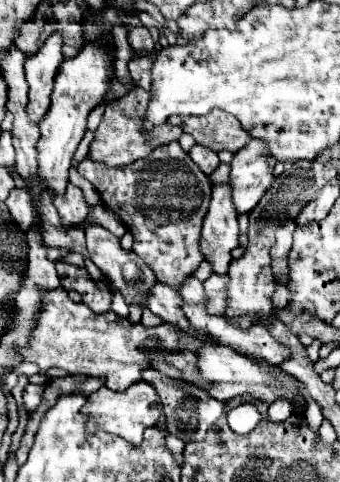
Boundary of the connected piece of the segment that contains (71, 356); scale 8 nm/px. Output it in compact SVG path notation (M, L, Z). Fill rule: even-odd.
M58 287L42 293L36 327L30 333L26 347L18 347L18 351L24 355L24 359L36 361L40 365L40 371L60 367L68 373L82 373L90 377L104 375L106 387L122 391L138 383L142 379L142 369L150 367L150 353L140 349L140 343L144 343L150 337L158 337L160 345L168 351L178 349L178 333L174 327L166 323L150 329L142 323L132 325L128 319L120 319L112 311L96 315L94 311L86 309L84 303L70 301L66 289Z

